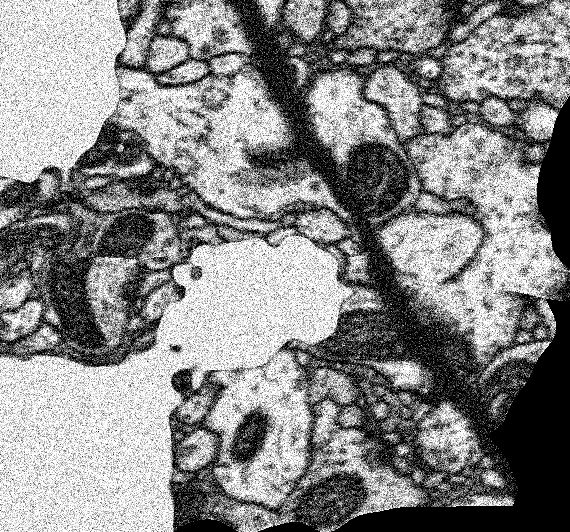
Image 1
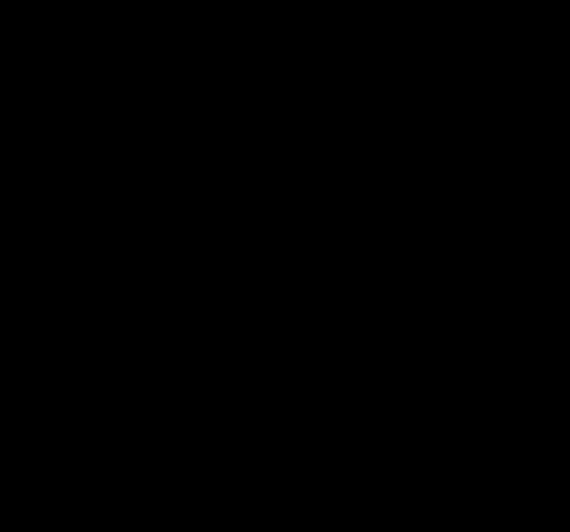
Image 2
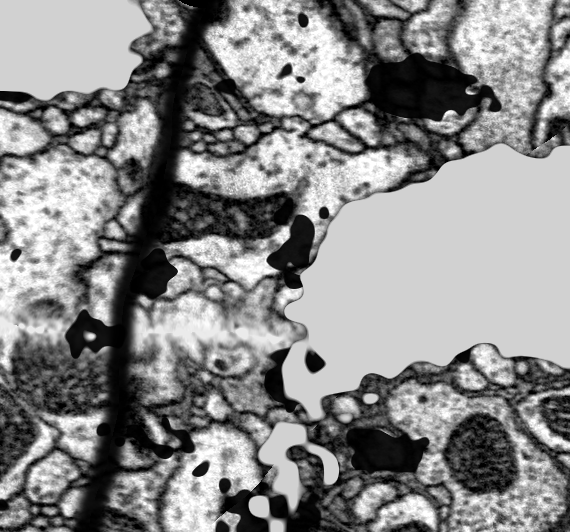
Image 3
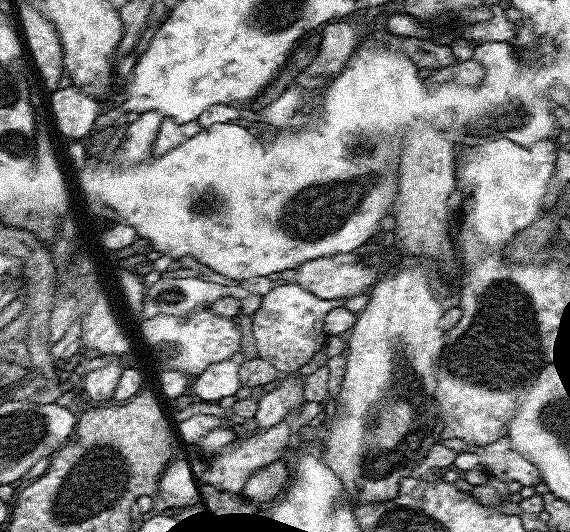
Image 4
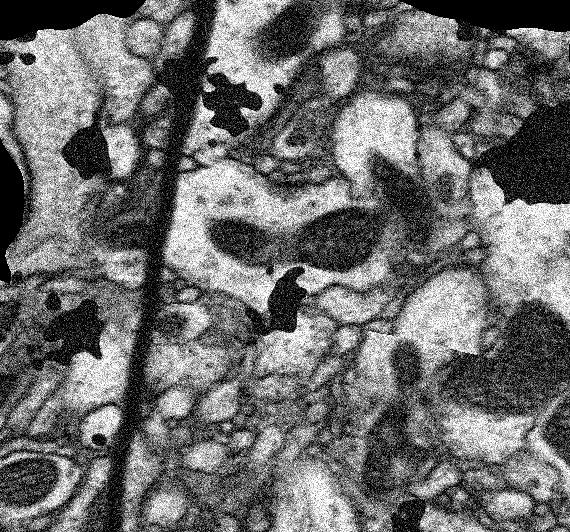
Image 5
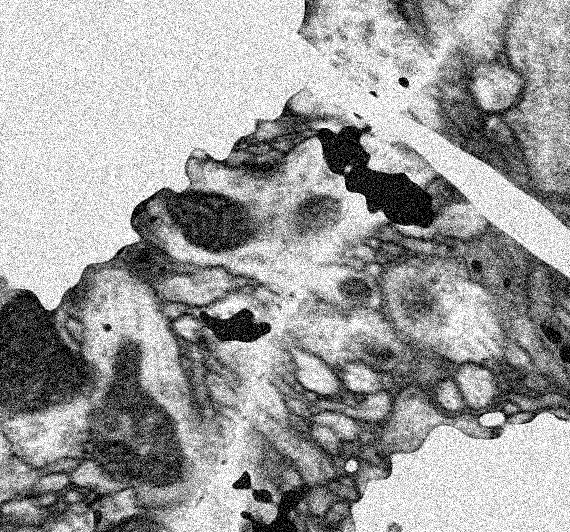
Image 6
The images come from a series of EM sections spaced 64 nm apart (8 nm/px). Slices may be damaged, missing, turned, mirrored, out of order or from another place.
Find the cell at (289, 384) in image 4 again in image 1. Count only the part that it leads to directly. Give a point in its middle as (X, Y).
(192, 411)

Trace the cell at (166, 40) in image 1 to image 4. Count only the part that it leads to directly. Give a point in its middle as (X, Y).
(136, 145)

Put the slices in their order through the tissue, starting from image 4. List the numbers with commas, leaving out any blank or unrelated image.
4, 6, 5, 3, 1

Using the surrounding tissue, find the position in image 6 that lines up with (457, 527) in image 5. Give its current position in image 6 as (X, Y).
(79, 528)

